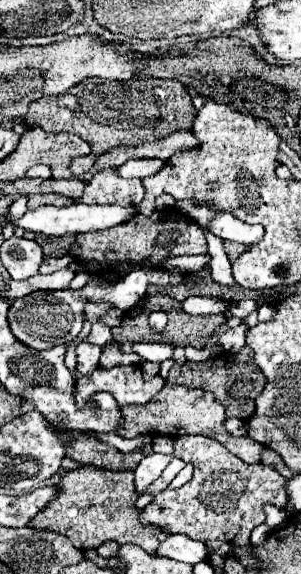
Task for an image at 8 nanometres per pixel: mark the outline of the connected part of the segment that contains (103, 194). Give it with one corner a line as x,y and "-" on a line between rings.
102,168
86,182
80,200
84,204
136,206
142,198
144,184
140,178
122,178
116,168

